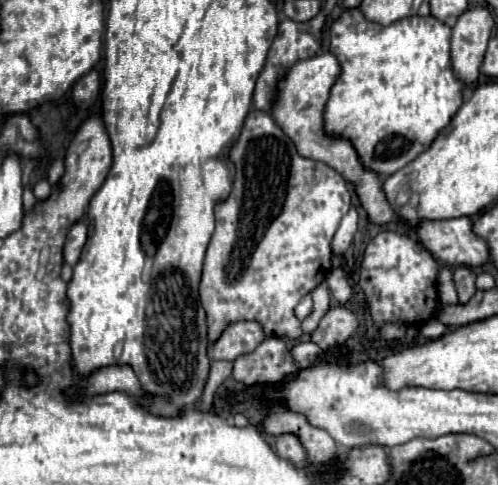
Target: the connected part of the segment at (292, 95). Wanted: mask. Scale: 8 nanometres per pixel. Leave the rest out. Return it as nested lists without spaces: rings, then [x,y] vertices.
[[[319,53],[311,59],[295,63],[279,83],[279,95],[271,115],[275,117],[275,123],[285,131],[285,135],[295,143],[299,155],[327,163],[331,169],[339,171],[349,183],[353,183],[357,199],[361,207],[367,211],[369,221],[377,225],[389,225],[389,223],[403,225],[405,219],[391,207],[391,203],[387,203],[387,195],[383,191],[383,179],[379,177],[377,171],[371,171],[369,167],[363,165],[351,139],[335,137],[325,131],[325,117],[323,117],[325,105],[327,105],[331,87],[335,85],[339,75],[341,75],[341,65],[337,57],[331,53]]]

